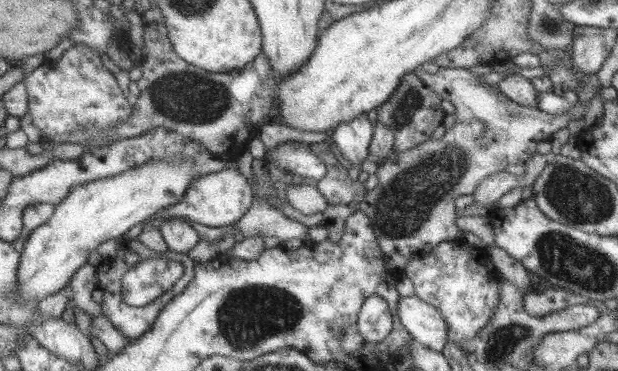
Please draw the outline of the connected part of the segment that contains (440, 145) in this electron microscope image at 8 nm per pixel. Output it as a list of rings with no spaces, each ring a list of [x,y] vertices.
[[[415,67],[412,71],[424,83],[437,93],[441,100],[449,100],[456,108],[455,117],[457,125],[459,121],[463,121],[463,127],[469,125],[473,119],[477,119],[487,125],[487,132],[481,139],[465,139],[461,137],[463,131],[455,125],[453,129],[449,129],[440,139],[429,137],[424,143],[418,147],[399,152],[395,159],[384,161],[379,165],[376,175],[378,176],[378,185],[367,190],[364,198],[356,204],[350,205],[331,205],[328,204],[327,209],[323,213],[325,217],[324,227],[328,229],[330,235],[329,241],[337,243],[344,235],[347,219],[354,215],[355,212],[361,211],[365,213],[372,222],[374,233],[381,246],[381,254],[385,258],[385,270],[387,273],[401,270],[406,271],[407,262],[414,255],[430,254],[441,242],[462,239],[463,231],[457,226],[456,220],[460,215],[460,211],[455,209],[455,199],[459,195],[471,195],[477,190],[477,186],[489,175],[497,172],[503,172],[508,165],[524,164],[534,154],[534,145],[541,141],[547,141],[557,131],[567,127],[571,120],[581,120],[585,115],[583,103],[588,103],[595,96],[597,90],[601,87],[598,83],[597,75],[585,75],[583,77],[583,99],[578,99],[576,107],[564,115],[552,115],[545,113],[537,108],[531,108],[518,105],[511,99],[508,99],[497,87],[497,85],[484,85],[479,77],[479,70],[470,68],[445,67],[439,68],[438,72],[428,73],[422,67]]]

